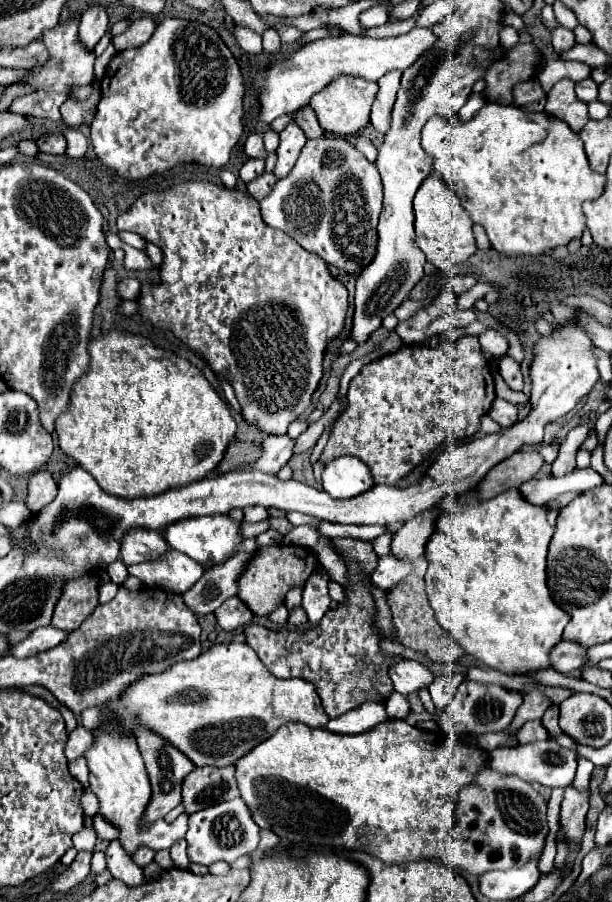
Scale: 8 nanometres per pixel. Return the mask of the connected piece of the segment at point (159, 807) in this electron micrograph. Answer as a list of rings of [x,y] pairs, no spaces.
[[[138,728],[138,732],[134,732],[134,736],[136,736],[138,750],[144,758],[150,786],[152,786],[150,804],[146,806],[146,810],[142,814],[142,826],[146,828],[152,822],[164,818],[172,808],[176,808],[182,802],[182,796],[180,796],[182,780],[186,778],[186,774],[190,774],[194,770],[194,764],[190,764],[190,760],[186,760],[186,756],[182,756],[182,752],[178,752],[178,748],[174,748],[172,744],[166,744],[166,740],[162,740],[162,736],[154,736],[154,732],[146,732],[146,728]]]

